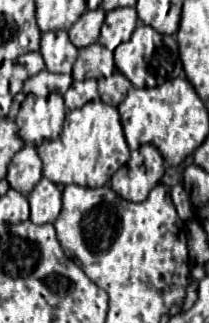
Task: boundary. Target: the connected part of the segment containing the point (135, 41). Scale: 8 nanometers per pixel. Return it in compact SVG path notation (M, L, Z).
M142 25L134 31L132 39L118 45L114 51L116 67L122 75L138 73L140 79L130 79L134 87L146 87L146 63L144 63L144 41L142 41Z

